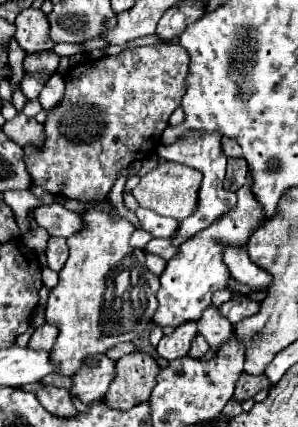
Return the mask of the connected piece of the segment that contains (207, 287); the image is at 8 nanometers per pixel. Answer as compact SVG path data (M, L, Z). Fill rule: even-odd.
M250 171L246 183L236 191L236 205L224 213L216 223L202 229L198 235L190 237L186 243L178 247L178 255L168 261L164 273L160 275L160 291L158 291L158 309L152 321L160 327L178 327L186 321L200 319L202 311L210 307L210 299L216 291L226 289L226 281L230 281L230 269L226 267L222 255L228 247L246 247L252 231L262 225L262 203L254 201L250 195Z

